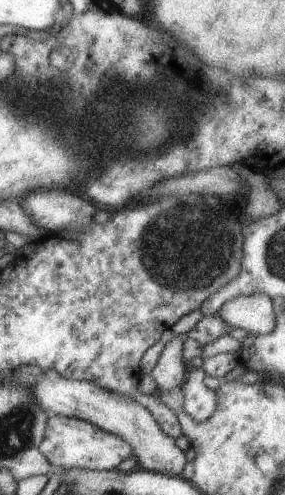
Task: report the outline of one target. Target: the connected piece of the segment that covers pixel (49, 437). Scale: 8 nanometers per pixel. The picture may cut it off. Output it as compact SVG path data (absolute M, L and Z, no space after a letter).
M56 414L49 415L44 440L40 443L39 449L52 466L63 469L113 470L128 457L135 456L132 446L128 446L120 436L80 418Z

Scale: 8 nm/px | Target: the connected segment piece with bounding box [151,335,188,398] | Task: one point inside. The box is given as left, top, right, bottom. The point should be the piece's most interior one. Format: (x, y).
(170, 372)

